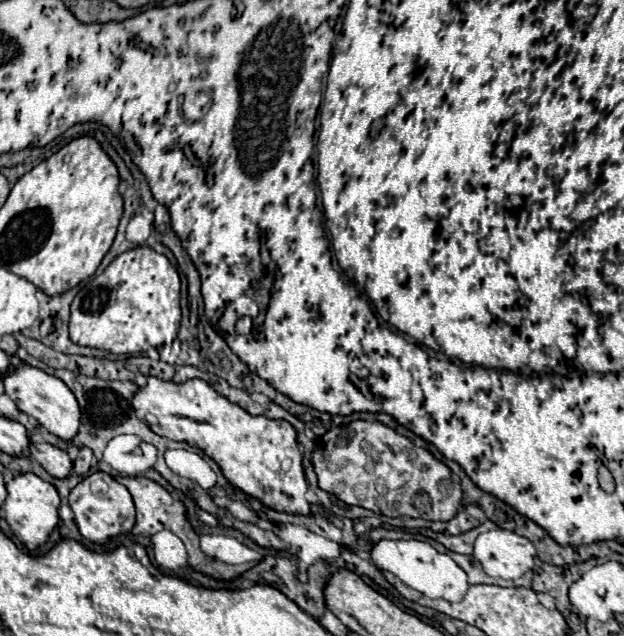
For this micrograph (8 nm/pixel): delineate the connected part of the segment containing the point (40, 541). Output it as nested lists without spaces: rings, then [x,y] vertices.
[[[32,473],[16,475],[10,483],[6,483],[6,489],[8,489],[8,497],[6,497],[6,503],[4,503],[6,523],[10,525],[10,529],[16,535],[16,539],[28,551],[36,551],[38,547],[42,547],[48,541],[52,529],[60,521],[60,517],[58,517],[60,495],[58,495],[54,485],[42,481],[40,477],[36,477]]]

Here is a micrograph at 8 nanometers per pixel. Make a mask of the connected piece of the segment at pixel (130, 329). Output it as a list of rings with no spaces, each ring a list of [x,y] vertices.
[[[140,245],[118,255],[100,275],[88,279],[70,305],[70,339],[84,347],[106,349],[116,355],[132,355],[150,347],[172,345],[180,327],[180,277],[176,267],[154,249]]]

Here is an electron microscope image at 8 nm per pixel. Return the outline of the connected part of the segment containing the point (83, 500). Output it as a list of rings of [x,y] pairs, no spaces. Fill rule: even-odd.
[[[102,471],[88,475],[80,485],[76,485],[70,493],[68,503],[74,511],[74,519],[76,519],[76,525],[82,533],[82,537],[86,537],[88,541],[98,543],[98,545],[106,543],[110,537],[128,533],[136,521],[134,503],[132,503],[132,495],[128,493],[128,489]]]

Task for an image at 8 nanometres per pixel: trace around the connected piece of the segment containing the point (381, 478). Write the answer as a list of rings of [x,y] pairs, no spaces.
[[[352,421],[350,425],[332,427],[324,437],[318,439],[314,455],[312,455],[314,471],[318,475],[318,485],[336,495],[340,501],[348,505],[360,505],[376,515],[386,517],[412,517],[426,521],[448,521],[462,505],[462,489],[452,487],[450,469],[438,461],[430,451],[416,447],[410,439],[398,435],[394,429],[378,423],[378,421]]]

